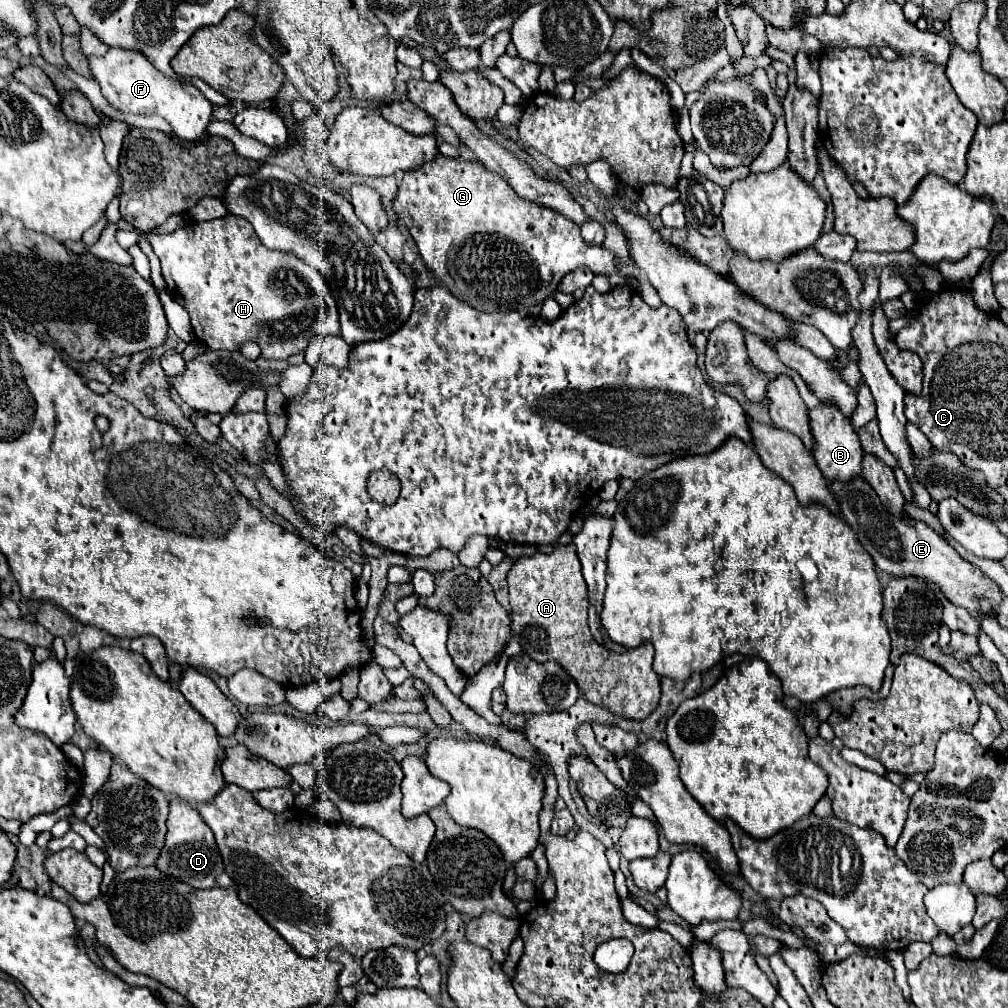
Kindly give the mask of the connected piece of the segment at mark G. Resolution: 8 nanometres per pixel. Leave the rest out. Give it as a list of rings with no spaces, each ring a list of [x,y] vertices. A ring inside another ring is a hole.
[[[438,157],[436,161],[428,163],[428,165],[422,165],[420,169],[412,169],[412,171],[406,171],[404,173],[404,179],[398,187],[398,195],[396,199],[392,201],[392,211],[396,215],[396,219],[408,229],[408,233],[412,235],[412,239],[416,241],[418,245],[418,253],[422,257],[422,261],[428,265],[428,269],[434,271],[434,275],[438,279],[442,279],[446,283],[446,287],[456,295],[456,299],[468,303],[470,307],[478,309],[478,311],[502,311],[502,313],[510,313],[510,311],[516,311],[520,313],[522,317],[538,317],[540,313],[540,305],[546,301],[548,295],[552,295],[558,287],[558,283],[562,281],[562,277],[566,273],[570,273],[572,269],[578,269],[578,267],[588,267],[594,275],[612,275],[618,271],[618,257],[606,249],[604,245],[588,245],[582,235],[580,235],[580,225],[576,225],[574,221],[566,219],[564,215],[556,213],[554,209],[548,209],[544,205],[538,205],[538,203],[532,203],[524,197],[520,197],[502,177],[496,177],[496,173],[490,173],[488,169],[484,169],[484,165],[480,165],[478,161],[466,161],[462,157],[456,157],[456,159],[448,159],[448,157]]]

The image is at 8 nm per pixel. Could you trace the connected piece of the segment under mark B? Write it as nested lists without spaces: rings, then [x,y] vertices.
[[[812,409],[810,411],[810,427],[812,435],[816,441],[816,449],[812,451],[816,465],[824,473],[828,481],[842,481],[848,483],[856,477],[862,477],[862,459],[864,459],[864,449],[858,439],[858,433],[850,425],[848,417],[844,417],[838,409]]]

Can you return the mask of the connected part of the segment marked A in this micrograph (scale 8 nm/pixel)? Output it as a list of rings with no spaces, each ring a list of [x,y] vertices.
[[[560,545],[550,555],[534,553],[532,557],[516,559],[514,567],[508,571],[508,587],[510,587],[510,605],[512,605],[512,633],[518,637],[522,651],[528,653],[538,663],[556,661],[560,667],[570,673],[582,691],[584,699],[592,705],[606,707],[614,715],[624,719],[640,721],[652,713],[660,699],[660,677],[652,671],[654,647],[652,643],[644,643],[628,653],[614,653],[606,647],[598,645],[588,631],[588,595],[586,585],[580,573],[580,561],[576,557],[574,545]]]

